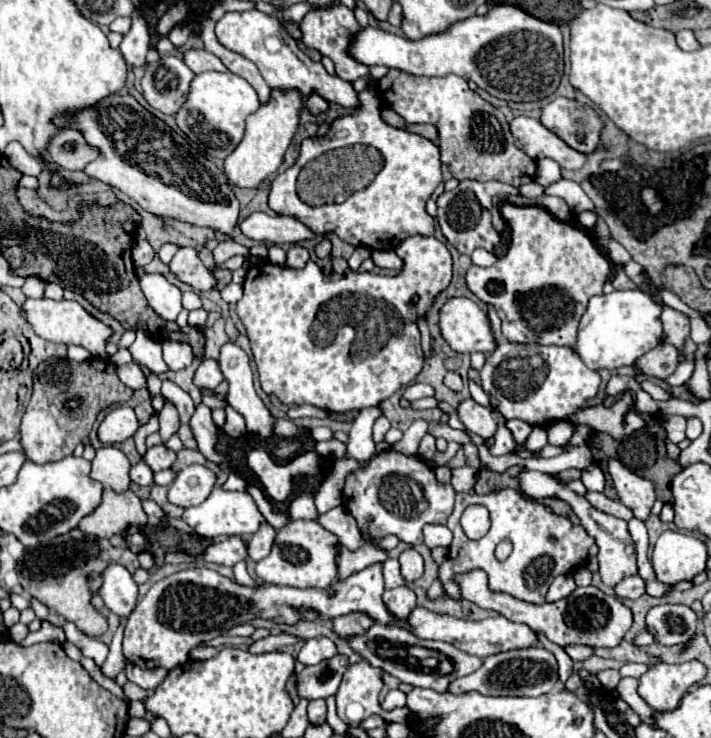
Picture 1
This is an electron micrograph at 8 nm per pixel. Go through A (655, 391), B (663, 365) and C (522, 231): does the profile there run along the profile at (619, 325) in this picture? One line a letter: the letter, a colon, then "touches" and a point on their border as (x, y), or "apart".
A: apart
B: touches (647, 352)
C: touches (581, 317)

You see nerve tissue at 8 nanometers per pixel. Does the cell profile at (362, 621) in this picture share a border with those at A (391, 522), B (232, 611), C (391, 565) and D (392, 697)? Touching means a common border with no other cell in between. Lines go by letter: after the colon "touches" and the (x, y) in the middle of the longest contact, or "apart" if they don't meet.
A: apart
B: touches (355, 612)
C: apart
D: apart

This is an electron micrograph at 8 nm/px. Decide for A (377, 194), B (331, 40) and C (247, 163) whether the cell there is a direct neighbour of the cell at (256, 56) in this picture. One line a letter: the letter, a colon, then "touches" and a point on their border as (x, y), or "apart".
A: touches (359, 101)
B: touches (341, 77)
C: touches (291, 88)

